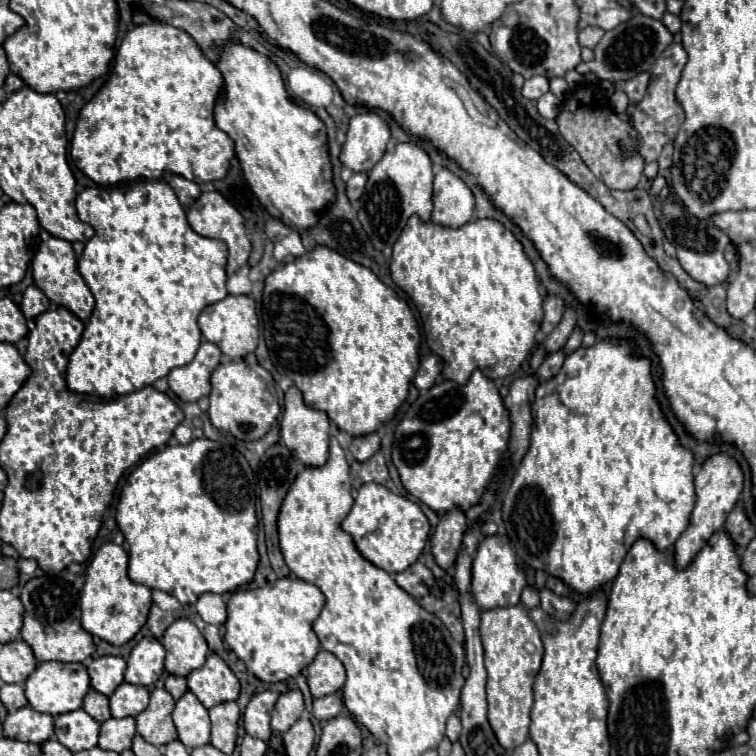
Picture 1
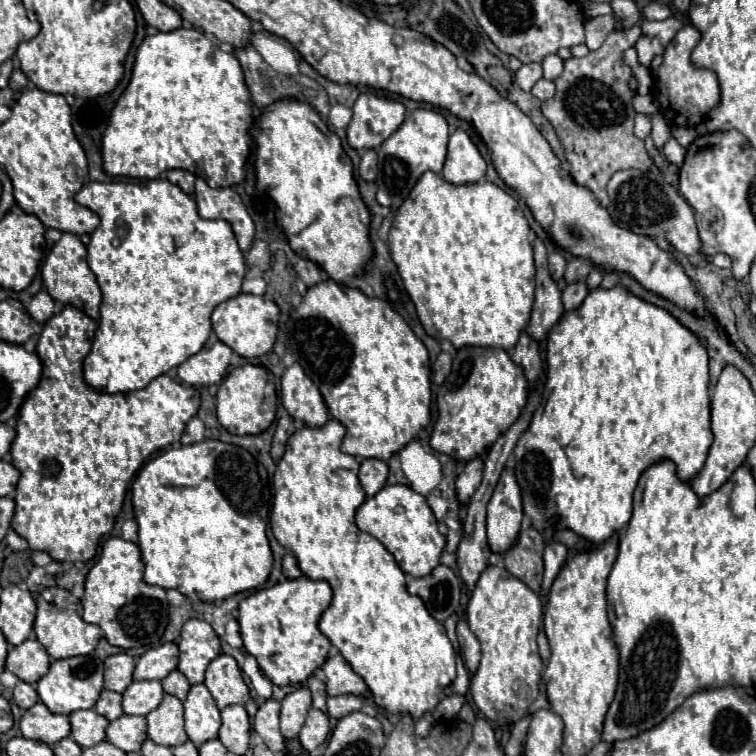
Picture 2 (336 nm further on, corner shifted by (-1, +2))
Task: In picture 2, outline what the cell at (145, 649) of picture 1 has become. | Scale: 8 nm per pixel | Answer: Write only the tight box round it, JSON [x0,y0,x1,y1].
[133,643,179,679]

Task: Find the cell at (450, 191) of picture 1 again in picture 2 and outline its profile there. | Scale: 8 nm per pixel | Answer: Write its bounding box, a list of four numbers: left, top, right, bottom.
[443,129,485,185]

